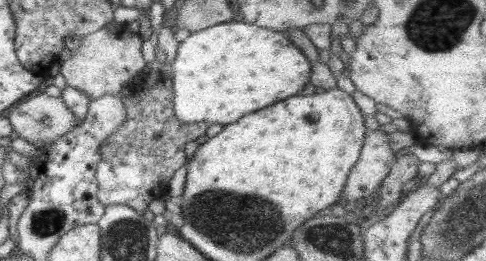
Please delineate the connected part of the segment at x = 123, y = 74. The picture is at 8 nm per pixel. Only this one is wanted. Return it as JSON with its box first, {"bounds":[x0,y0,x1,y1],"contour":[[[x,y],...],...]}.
{"bounds":[59,20,146,102],"contour":[[[113,20],[100,30],[100,37],[94,35],[85,39],[82,45],[62,62],[59,73],[64,76],[67,86],[82,90],[90,102],[106,94],[117,96],[134,76],[146,68],[142,42],[138,33],[131,32],[128,26]]]}

